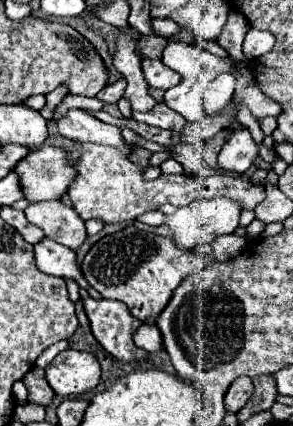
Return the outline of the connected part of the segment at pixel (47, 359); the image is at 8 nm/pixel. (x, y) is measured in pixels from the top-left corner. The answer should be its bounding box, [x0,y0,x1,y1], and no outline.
[36,340,70,368]

